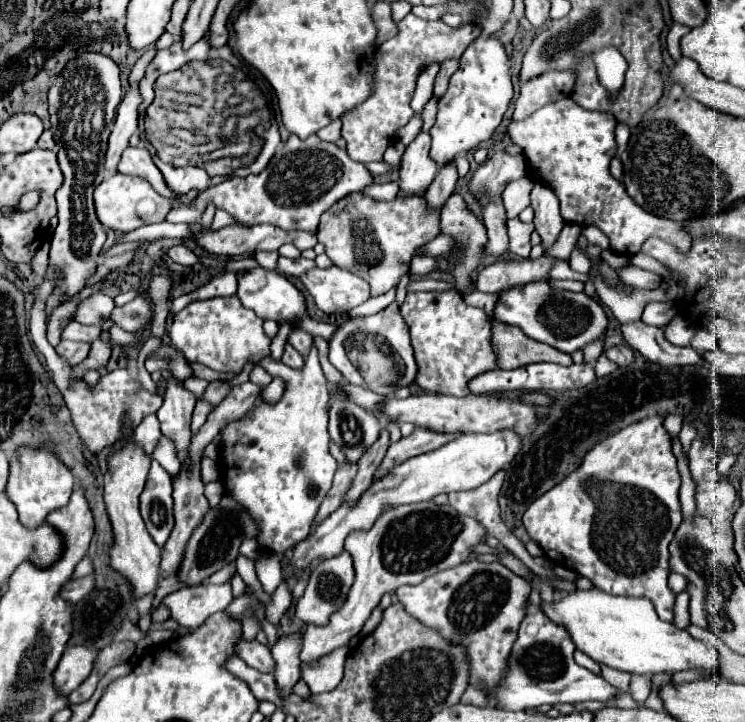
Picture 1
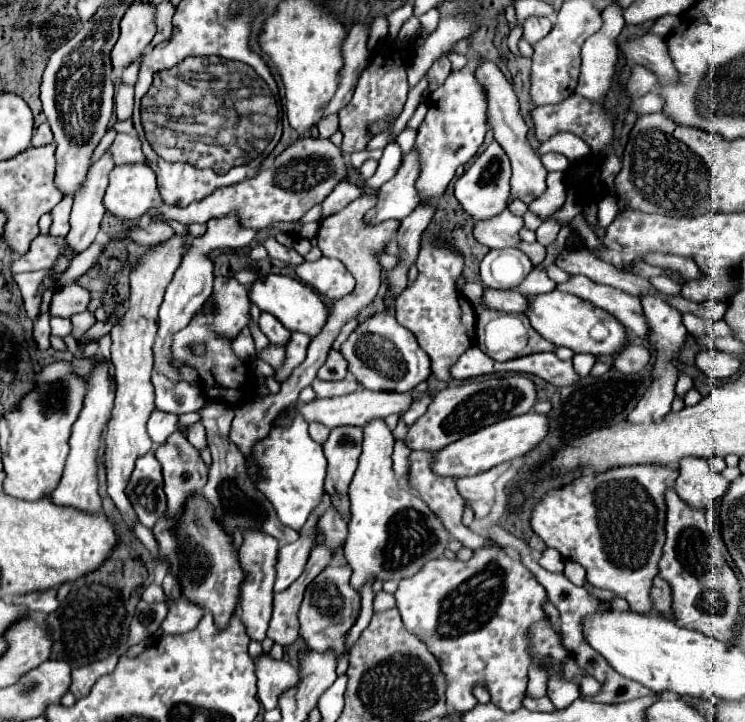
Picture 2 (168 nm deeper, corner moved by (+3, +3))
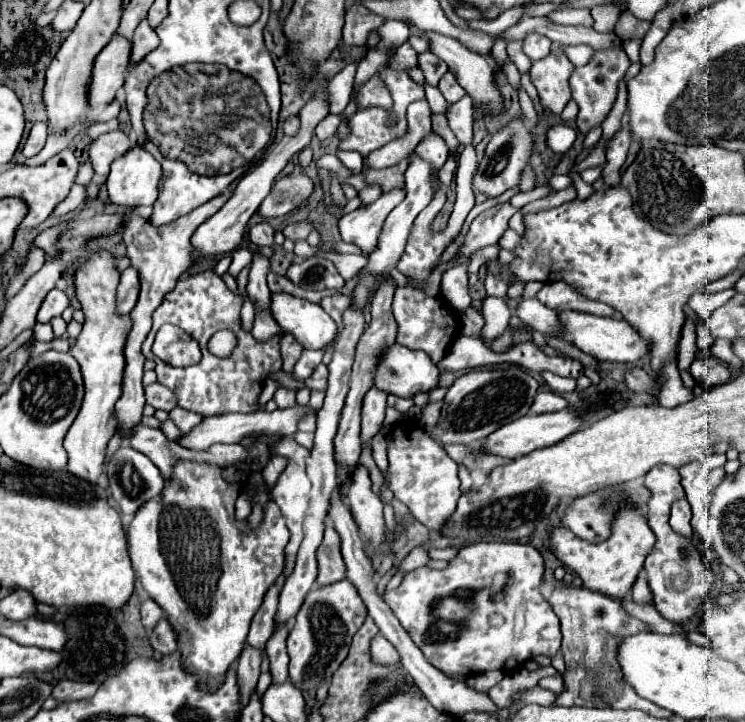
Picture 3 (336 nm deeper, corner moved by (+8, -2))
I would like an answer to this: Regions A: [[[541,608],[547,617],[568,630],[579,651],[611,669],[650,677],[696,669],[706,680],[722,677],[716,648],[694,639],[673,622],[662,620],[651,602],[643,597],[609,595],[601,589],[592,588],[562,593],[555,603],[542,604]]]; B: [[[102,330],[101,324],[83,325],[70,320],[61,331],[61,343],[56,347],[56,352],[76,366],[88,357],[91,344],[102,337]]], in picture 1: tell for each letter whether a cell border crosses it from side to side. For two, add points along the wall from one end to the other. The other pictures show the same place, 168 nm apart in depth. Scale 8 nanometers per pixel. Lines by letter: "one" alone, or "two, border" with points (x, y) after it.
A: one
B: two, border (61, 340), (84, 341), (90, 344)

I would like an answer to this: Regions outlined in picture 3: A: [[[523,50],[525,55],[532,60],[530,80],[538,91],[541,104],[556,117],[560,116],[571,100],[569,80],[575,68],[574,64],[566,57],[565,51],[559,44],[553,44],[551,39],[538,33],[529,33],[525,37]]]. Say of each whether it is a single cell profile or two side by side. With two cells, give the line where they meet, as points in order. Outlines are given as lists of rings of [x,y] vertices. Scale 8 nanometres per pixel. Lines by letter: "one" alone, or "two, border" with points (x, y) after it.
A: two, border (553, 44), (546, 56), (532, 62)

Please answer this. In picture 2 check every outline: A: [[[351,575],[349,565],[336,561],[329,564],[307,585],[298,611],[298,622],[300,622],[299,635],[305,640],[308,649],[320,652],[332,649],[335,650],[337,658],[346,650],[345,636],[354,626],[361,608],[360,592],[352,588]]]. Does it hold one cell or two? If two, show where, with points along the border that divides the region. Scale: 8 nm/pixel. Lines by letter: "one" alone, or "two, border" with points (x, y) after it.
A: one

